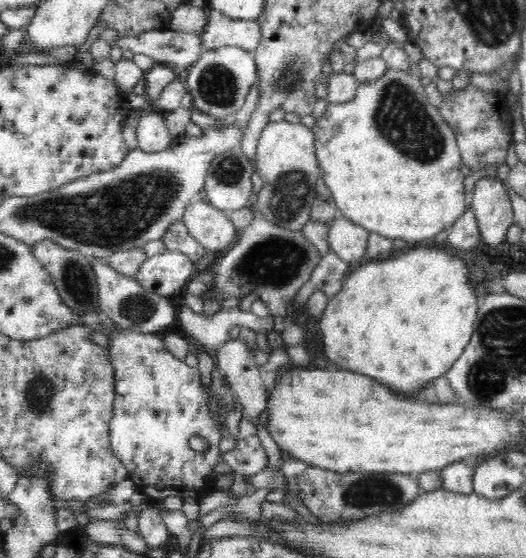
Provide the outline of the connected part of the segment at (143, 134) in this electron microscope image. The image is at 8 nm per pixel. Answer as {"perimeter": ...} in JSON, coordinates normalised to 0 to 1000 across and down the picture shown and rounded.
{"perimeter":[[[279,195],[266,210],[259,247],[260,267],[276,274],[317,269],[331,256],[314,222],[312,203],[295,195]]]}

